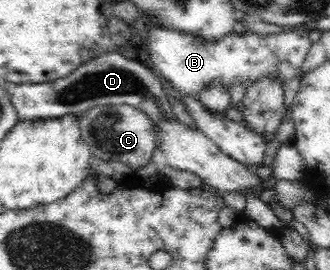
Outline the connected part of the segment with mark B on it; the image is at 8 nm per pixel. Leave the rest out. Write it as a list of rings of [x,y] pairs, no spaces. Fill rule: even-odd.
[[[157,28],[148,36],[148,50],[153,70],[188,97],[198,97],[200,91],[214,85],[230,91],[234,83],[241,83],[248,89],[266,77],[275,77],[284,89],[288,81],[304,74],[304,61],[313,44],[309,33],[303,29],[284,29],[280,33],[258,35],[237,28],[220,39],[206,40],[184,31]]]

